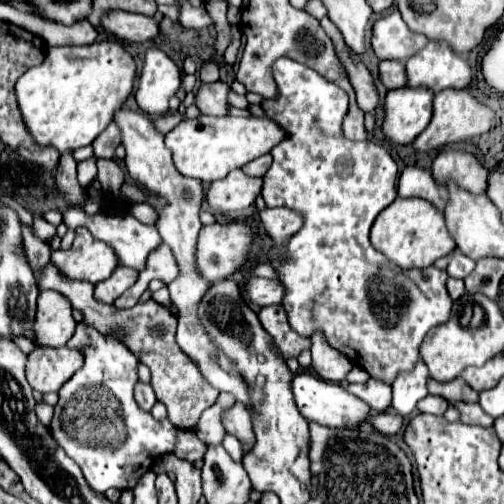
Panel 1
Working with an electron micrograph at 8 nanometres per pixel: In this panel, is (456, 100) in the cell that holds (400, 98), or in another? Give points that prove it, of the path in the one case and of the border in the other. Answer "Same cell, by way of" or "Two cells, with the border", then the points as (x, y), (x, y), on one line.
Two cells, with the border (412, 144), (413, 141), (429, 126), (429, 123), (431, 122), (432, 102), (434, 101), (434, 94)

